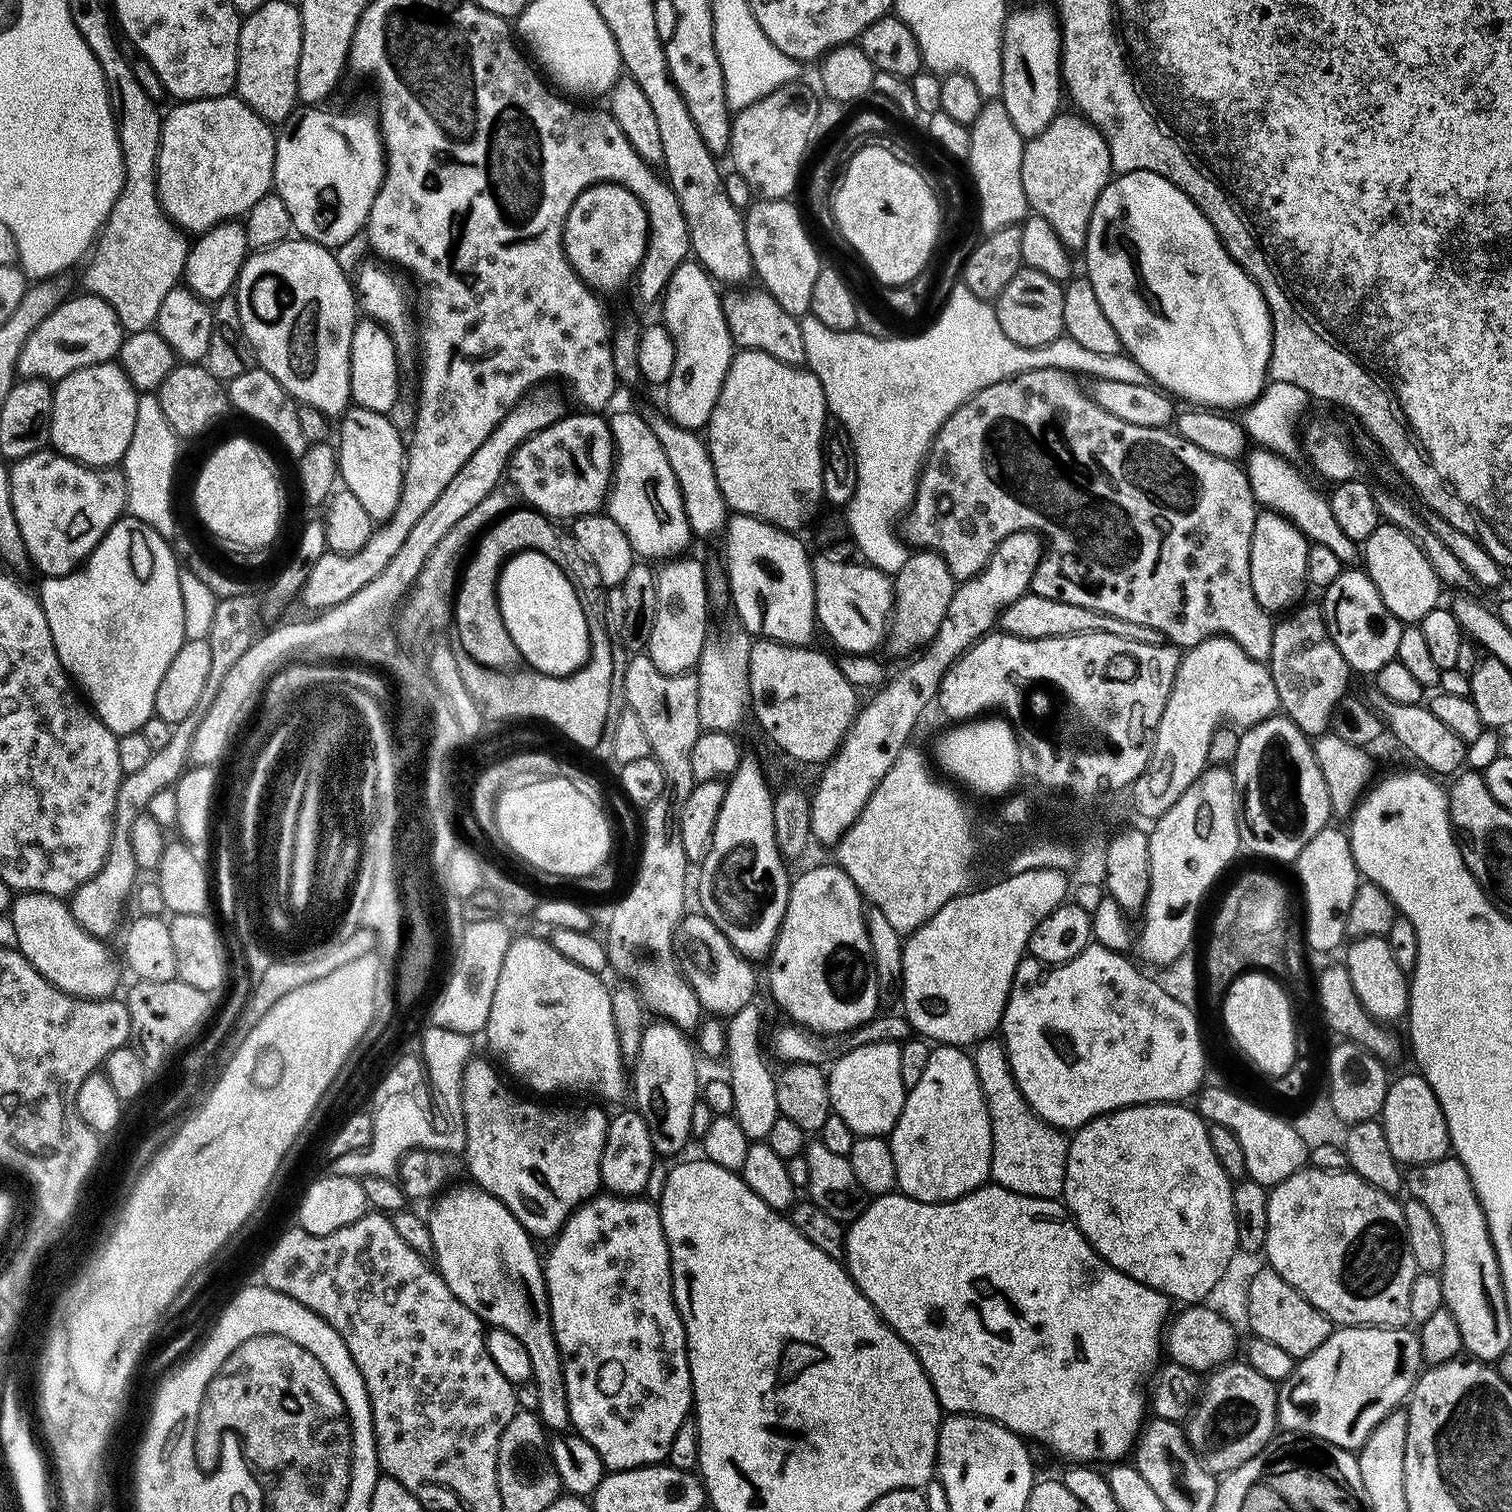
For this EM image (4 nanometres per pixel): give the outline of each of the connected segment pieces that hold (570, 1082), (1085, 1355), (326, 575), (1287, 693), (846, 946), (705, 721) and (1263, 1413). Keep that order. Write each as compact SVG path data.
M517 935L512 941L512 945L506 950L506 958L502 964L502 974L498 976L498 990L494 990L494 1002L490 1006L490 1018L486 1029L488 1044L492 1047L492 1052L500 1056L499 1063L509 1068L522 1083L528 1088L533 1088L536 1092L589 1092L592 1096L597 1096L600 1100L620 1100L630 1088L630 1076L624 1072L626 1057L620 1048L620 1035L616 1029L616 1015L612 1005L612 994L609 985L604 985L600 981L601 977L597 973L586 970L580 964L570 962L547 939L539 940L536 936Z
M995 1182L985 1183L957 1200L945 1200L943 1204L924 1204L893 1190L886 1196L869 1199L860 1217L847 1225L843 1263L860 1293L876 1307L881 1321L912 1349L912 1355L918 1358L922 1371L930 1378L934 1394L945 1413L991 1418L1021 1438L1037 1440L1053 1448L1068 1462L1120 1462L1127 1457L1124 1456L1127 1452L1129 1455L1133 1451L1146 1420L1146 1388L1140 1385L1140 1376L1147 1377L1161 1363L1162 1337L1170 1316L1170 1300L1163 1292L1130 1278L1104 1261L1081 1234L1072 1213L1059 1199L1023 1196Z
M396 510L384 525L373 531L369 542L360 552L342 556L326 550L311 568L307 582L301 588L300 599L302 598L308 607L316 608L312 610L325 610L334 605L344 604L352 594L356 594L360 588L373 582L376 576L388 566L388 562L394 558L406 540L406 536L410 534L411 528L404 528L404 524L396 524L395 520L400 520L399 510Z
M1319 603L1308 604L1305 608L1297 607L1289 611L1285 620L1277 619L1272 630L1272 645L1270 646L1270 658L1266 661L1268 669L1272 671L1274 687L1278 690L1280 707L1283 715L1289 716L1305 736L1315 738L1325 735L1332 723L1332 715L1340 701L1349 695L1348 679L1354 676L1348 667L1346 658L1342 658L1342 650L1334 646L1334 642L1328 633L1328 627L1324 621L1324 610Z
M835 863L808 868L797 880L795 877L791 881L786 914L766 960L768 988L777 1006L788 1015L785 1017L791 1023L807 1028L809 1032L836 1038L853 1032L878 1015L879 1008L876 1007L882 1004L882 997L864 921L865 911L865 897L861 896L858 886L854 886L852 879Z
M735 630L729 636L710 638L705 644L700 663L694 669L698 678L698 718L700 727L706 732L737 731L736 727L750 712L748 690L748 651L753 646L749 633Z
M1229 1362L1221 1364L1219 1368L1207 1373L1202 1387L1195 1397L1190 1408L1190 1415L1186 1421L1186 1435L1188 1444L1194 1454L1207 1466L1213 1474L1232 1472L1242 1462L1254 1458L1262 1449L1273 1443L1275 1432L1278 1432L1276 1419L1276 1394L1277 1385L1271 1380L1262 1378L1258 1370L1254 1370L1246 1362Z

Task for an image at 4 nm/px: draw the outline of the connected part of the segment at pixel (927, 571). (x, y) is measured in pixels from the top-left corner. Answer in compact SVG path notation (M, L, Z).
M913 551L906 566L902 566L902 570L894 573L894 603L886 648L896 656L908 658L916 652L915 648L923 649L931 642L938 634L938 628L946 615L946 610L949 609L957 585L958 581L950 574L950 566L946 566L939 552Z

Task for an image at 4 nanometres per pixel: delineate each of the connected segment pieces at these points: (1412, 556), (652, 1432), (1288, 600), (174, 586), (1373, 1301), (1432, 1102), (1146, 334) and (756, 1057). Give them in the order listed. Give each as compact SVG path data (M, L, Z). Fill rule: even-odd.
M1382 522L1376 527L1374 534L1370 534L1370 538L1363 540L1362 568L1374 582L1382 602L1386 602L1386 610L1390 610L1390 614L1397 616L1405 625L1415 625L1422 618L1426 618L1426 614L1430 614L1432 608L1441 603L1442 585L1439 578L1434 574L1434 566L1430 566L1426 554L1417 546L1414 538L1410 538L1410 534L1406 534L1398 526Z
M597 1194L592 1199L584 1201L551 1241L552 1249L549 1250L548 1256L546 1252L542 1260L544 1285L548 1291L548 1305L552 1315L552 1329L564 1363L564 1381L572 1419L571 1427L598 1452L601 1462L608 1470L642 1468L667 1461L668 1451L671 1443L674 1442L674 1434L678 1434L678 1426L682 1426L682 1422L689 1419L694 1408L692 1379L688 1365L688 1343L684 1333L684 1323L672 1297L672 1263L668 1253L666 1234L662 1230L659 1207L653 1201L651 1204L644 1199L648 1198Z
M1267 510L1257 513L1251 535L1250 578L1259 605L1270 614L1291 609L1307 589L1306 554L1310 542L1284 516Z
M125 514L117 520L114 526L98 542L98 546L88 555L88 559L76 569L75 572L67 572L64 576L44 576L41 579L38 595L40 605L46 614L46 622L50 626L50 634L54 638L54 646L62 666L68 671L69 677L78 685L79 691L86 697L96 717L106 727L115 732L117 737L125 736L131 732L141 731L144 723L153 716L156 711L156 695L158 685L166 674L170 662L174 662L174 654L184 645L184 615L182 614L182 586L180 585L181 565L176 565L176 556L172 553L169 541L158 530L154 530L146 522L142 522L136 516Z
M1305 1166L1300 1171L1290 1174L1281 1184L1277 1184L1268 1194L1266 1206L1266 1242L1263 1255L1268 1256L1267 1263L1272 1271L1278 1273L1290 1286L1294 1286L1303 1296L1324 1313L1329 1320L1340 1326L1375 1326L1378 1328L1403 1328L1410 1321L1410 1286L1414 1283L1417 1274L1417 1266L1414 1262L1414 1254L1410 1254L1410 1246L1406 1238L1406 1218L1404 1217L1404 1205L1390 1192L1378 1190L1378 1186L1370 1186L1361 1176L1351 1170L1343 1172L1327 1172L1311 1166Z
M1400 1076L1391 1081L1386 1094L1382 1123L1386 1130L1386 1142L1390 1142L1390 1154L1401 1166L1423 1166L1442 1160L1450 1152L1448 1127L1442 1114L1442 1106L1424 1081L1423 1076Z
M1126 172L1109 180L1102 194L1096 199L1082 255L1084 264L1088 267L1086 279L1094 286L1094 294L1098 298L1098 306L1102 306L1102 314L1110 318L1110 326L1114 326L1118 334L1121 349L1127 352L1130 358L1134 358L1134 362L1138 362L1142 370L1146 370L1153 385L1161 386L1176 396L1183 394L1192 404L1207 406L1212 410L1240 410L1260 397L1268 376L1268 363L1272 353L1272 315L1266 306L1266 298L1259 286L1248 277L1246 270L1242 270L1242 266L1238 266L1238 262L1230 258L1214 226L1210 226L1206 214L1202 214L1202 210L1194 206L1192 199L1182 190L1178 190L1178 186L1174 186L1174 182L1153 172Z
M757 1001L747 1003L727 1019L725 1025L725 1059L728 1060L728 1079L734 1093L733 1116L750 1142L765 1141L777 1121L777 1088L775 1073L770 1072L760 1050L762 1010Z

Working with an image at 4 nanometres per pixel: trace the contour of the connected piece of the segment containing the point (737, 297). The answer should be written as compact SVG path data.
M749 287L747 290L732 290L723 297L726 322L730 326L733 345L737 349L750 352L765 352L770 358L778 358L778 362L786 362L797 366L804 364L806 345L802 343L800 321L795 316L786 314L778 302L763 287Z

